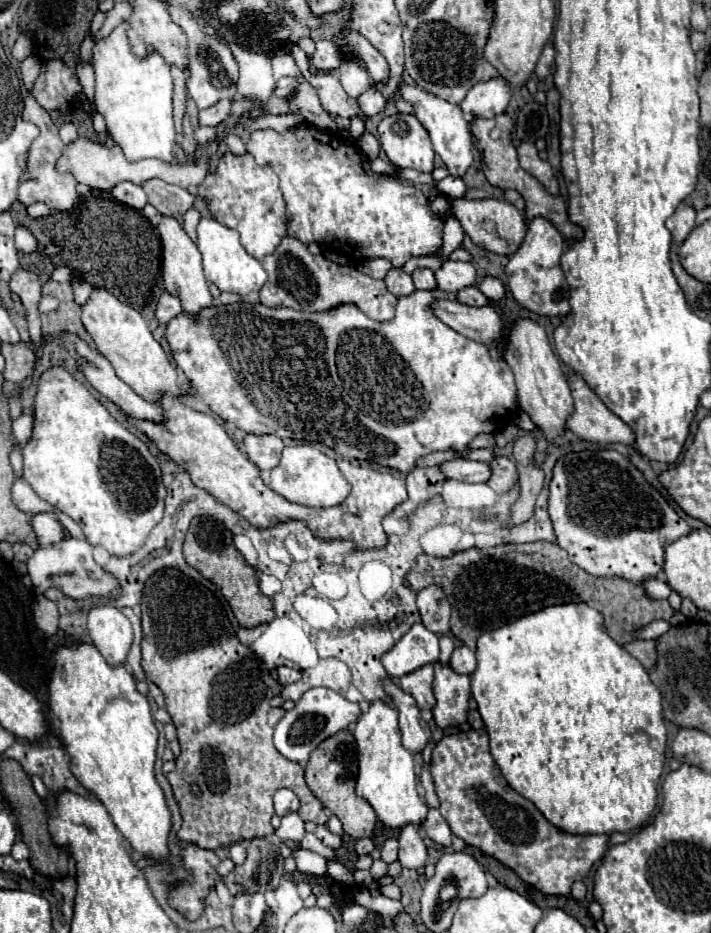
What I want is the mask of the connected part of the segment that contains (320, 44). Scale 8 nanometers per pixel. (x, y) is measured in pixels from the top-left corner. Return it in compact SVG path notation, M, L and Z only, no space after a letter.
M318 39L316 41L316 51L312 55L312 65L320 71L332 71L342 63L340 53L336 53L334 45L328 39Z

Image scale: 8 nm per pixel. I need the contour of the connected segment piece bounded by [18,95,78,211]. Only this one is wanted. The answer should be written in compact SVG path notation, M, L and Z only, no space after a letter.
M28 95L26 101L24 101L22 119L34 123L34 125L40 129L40 135L38 135L38 139L36 139L36 141L32 143L32 147L30 147L28 171L24 173L24 179L26 179L26 177L34 177L34 179L32 179L32 181L22 181L20 191L18 191L18 199L20 199L24 205L42 201L42 203L46 203L50 209L54 209L54 211L70 211L70 209L76 205L76 201L78 201L78 193L76 193L78 181L74 179L72 173L60 173L60 171L56 171L56 163L58 163L58 159L62 157L62 153L64 153L64 143L62 143L62 139L58 137L58 129L56 129L54 121L52 121L50 115L34 101L32 95Z

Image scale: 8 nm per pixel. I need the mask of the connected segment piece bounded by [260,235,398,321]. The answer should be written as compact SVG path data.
M284 237L272 255L262 259L268 273L268 285L260 291L260 301L266 307L290 307L296 311L328 311L342 303L358 305L370 319L390 321L396 311L396 295L392 295L384 281L374 279L354 267L332 263L322 255L312 255L308 247L294 239Z

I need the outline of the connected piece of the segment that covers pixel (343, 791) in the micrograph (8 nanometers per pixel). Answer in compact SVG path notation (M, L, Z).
M346 729L336 733L334 737L328 737L322 741L312 753L306 763L306 783L310 791L322 801L324 807L328 807L344 827L344 833L350 835L352 839L364 839L370 837L376 825L376 813L364 801L354 793L356 785L356 775L358 775L358 759L356 759L356 741L354 735Z

